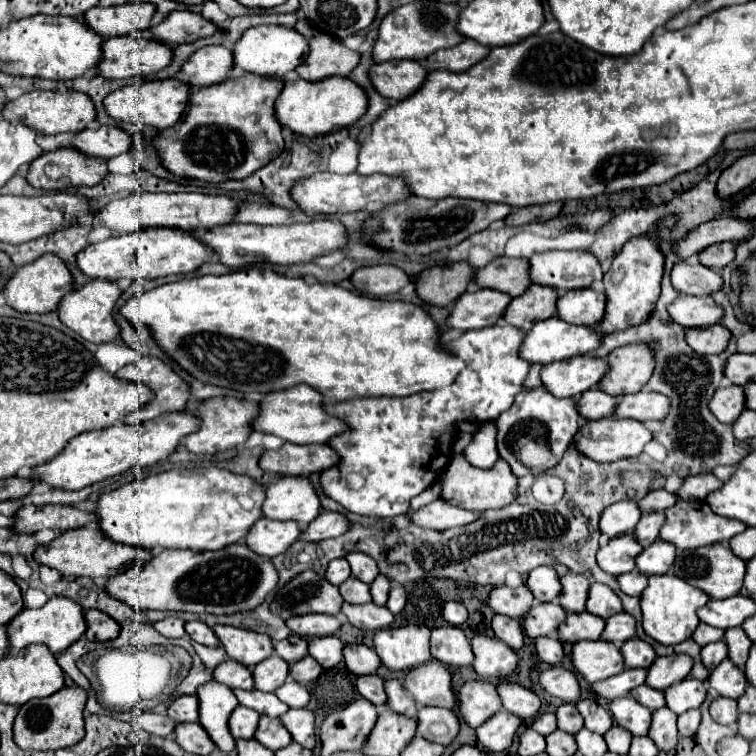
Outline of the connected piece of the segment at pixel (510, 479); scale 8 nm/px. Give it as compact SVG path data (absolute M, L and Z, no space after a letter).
M463 453L453 457L451 465L445 471L445 477L441 479L441 499L475 513L487 509L501 509L509 505L517 497L515 489L517 489L517 477L511 473L509 465L503 459L499 459L491 469L477 469L465 461Z

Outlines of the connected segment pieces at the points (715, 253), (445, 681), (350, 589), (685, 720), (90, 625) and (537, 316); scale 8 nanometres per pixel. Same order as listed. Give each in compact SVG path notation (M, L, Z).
M715 243L709 245L707 249L703 249L699 253L699 263L707 265L713 271L723 269L727 263L731 263L735 259L735 245L733 243Z
M435 659L427 665L419 665L403 677L405 691L415 699L419 707L455 707L455 693L451 691L451 673Z
M349 577L345 583L341 583L341 595L347 603L369 603L371 601L371 593L369 593L369 585Z
M691 709L691 711L685 711L685 715L679 715L679 735L681 737L695 735L699 721L701 721L699 709Z
M89 609L85 611L85 639L87 641L111 641L119 635L119 625L109 619L109 615L97 611L97 609Z
M531 285L523 295L513 297L509 309L505 309L505 323L529 333L537 321L549 319L555 315L557 293L555 289Z

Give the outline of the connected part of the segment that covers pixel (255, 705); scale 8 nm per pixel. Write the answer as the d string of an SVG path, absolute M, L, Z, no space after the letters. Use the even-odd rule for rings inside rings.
M235 689L233 691L239 705L249 707L261 715L269 715L269 717L281 717L289 707L285 703L281 703L273 693L263 693L257 689L251 691L243 691L243 689Z

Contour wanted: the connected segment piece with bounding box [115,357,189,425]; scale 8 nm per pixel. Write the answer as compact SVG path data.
M139 357L139 361L135 361L135 363L131 363L131 365L123 367L123 369L119 369L119 371L115 373L115 377L117 377L117 379L125 379L125 381L133 381L133 383L139 383L139 385L145 385L145 387L149 387L151 393L153 393L153 397L149 399L149 403L147 403L145 407L141 407L141 409L129 413L129 415L123 419L123 423L127 423L127 425L141 425L141 423L145 423L145 421L149 421L149 419L155 419L155 417L159 417L159 415L163 415L163 413L183 411L185 405L187 405L187 401L189 401L189 387L187 387L187 383L185 383L179 375L175 375L169 365L165 365L165 363L163 363L161 359L157 359L157 357Z

